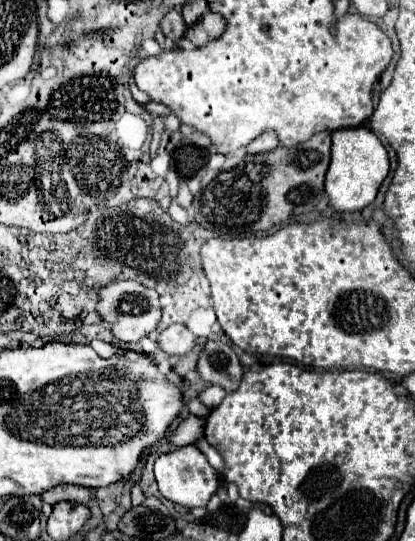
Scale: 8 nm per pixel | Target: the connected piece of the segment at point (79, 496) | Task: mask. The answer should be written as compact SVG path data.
M60 484L60 486L54 486L46 492L42 492L40 498L42 498L42 502L48 502L48 504L56 504L58 500L70 500L70 502L86 504L86 502L90 502L90 490L84 486Z

